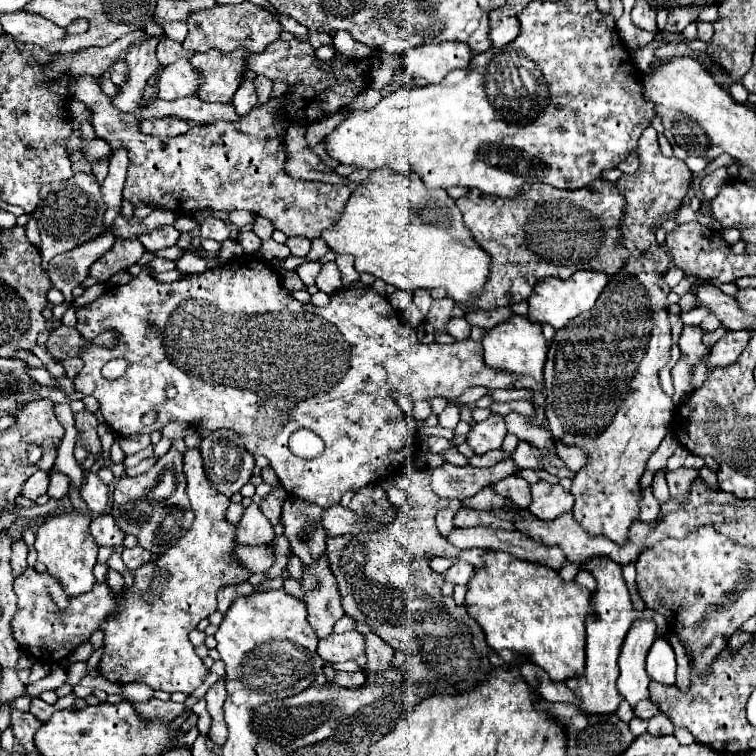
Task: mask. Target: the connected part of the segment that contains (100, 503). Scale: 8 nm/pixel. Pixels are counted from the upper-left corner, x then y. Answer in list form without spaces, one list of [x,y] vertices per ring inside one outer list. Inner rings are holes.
[[[84,472],[86,480],[80,488],[80,496],[84,498],[84,502],[88,504],[88,508],[92,510],[92,514],[106,514],[106,510],[110,508],[110,494],[108,494],[108,486],[94,474],[94,472]]]

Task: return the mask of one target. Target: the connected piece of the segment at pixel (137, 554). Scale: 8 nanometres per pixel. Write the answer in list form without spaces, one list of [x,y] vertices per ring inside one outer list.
[[[136,546],[136,548],[124,548],[122,560],[124,560],[124,564],[126,564],[130,570],[136,570],[136,568],[140,568],[144,562],[150,562],[150,560],[152,560],[152,554],[150,554],[148,550],[140,548],[140,546]]]

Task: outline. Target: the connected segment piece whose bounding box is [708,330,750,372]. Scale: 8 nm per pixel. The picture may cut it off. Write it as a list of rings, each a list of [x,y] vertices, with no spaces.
[[[740,330],[740,332],[728,332],[724,338],[720,338],[710,354],[708,354],[708,372],[714,368],[726,368],[738,360],[742,350],[746,348],[750,340],[750,332]]]

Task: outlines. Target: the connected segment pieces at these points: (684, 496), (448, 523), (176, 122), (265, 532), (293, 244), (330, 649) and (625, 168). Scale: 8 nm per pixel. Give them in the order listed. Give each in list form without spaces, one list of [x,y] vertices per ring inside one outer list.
[[[676,468],[672,472],[666,472],[666,482],[670,488],[670,496],[676,498],[678,502],[686,502],[688,500],[688,492],[690,492],[690,482],[698,476],[696,468]]]
[[[444,508],[436,514],[436,526],[442,536],[448,536],[450,530],[454,528],[454,512],[450,508]]]
[[[164,116],[164,118],[154,118],[154,120],[144,120],[142,122],[142,132],[146,134],[156,134],[156,136],[178,136],[188,132],[190,124],[178,116]]]
[[[250,504],[246,508],[242,520],[236,526],[238,526],[238,538],[236,538],[238,544],[262,546],[274,540],[274,526],[256,504]]]
[[[294,236],[294,238],[288,238],[288,240],[286,240],[286,246],[290,248],[292,256],[302,256],[302,258],[306,258],[308,252],[310,252],[312,242],[310,242],[308,238],[304,238],[304,236]]]
[[[344,632],[344,634],[330,634],[328,638],[320,640],[318,654],[326,662],[346,662],[354,660],[366,650],[366,640],[360,632]]]
[[[632,150],[632,152],[628,154],[628,158],[626,158],[622,164],[618,164],[618,168],[620,168],[622,172],[626,172],[626,174],[636,172],[636,170],[638,170],[638,152]]]

